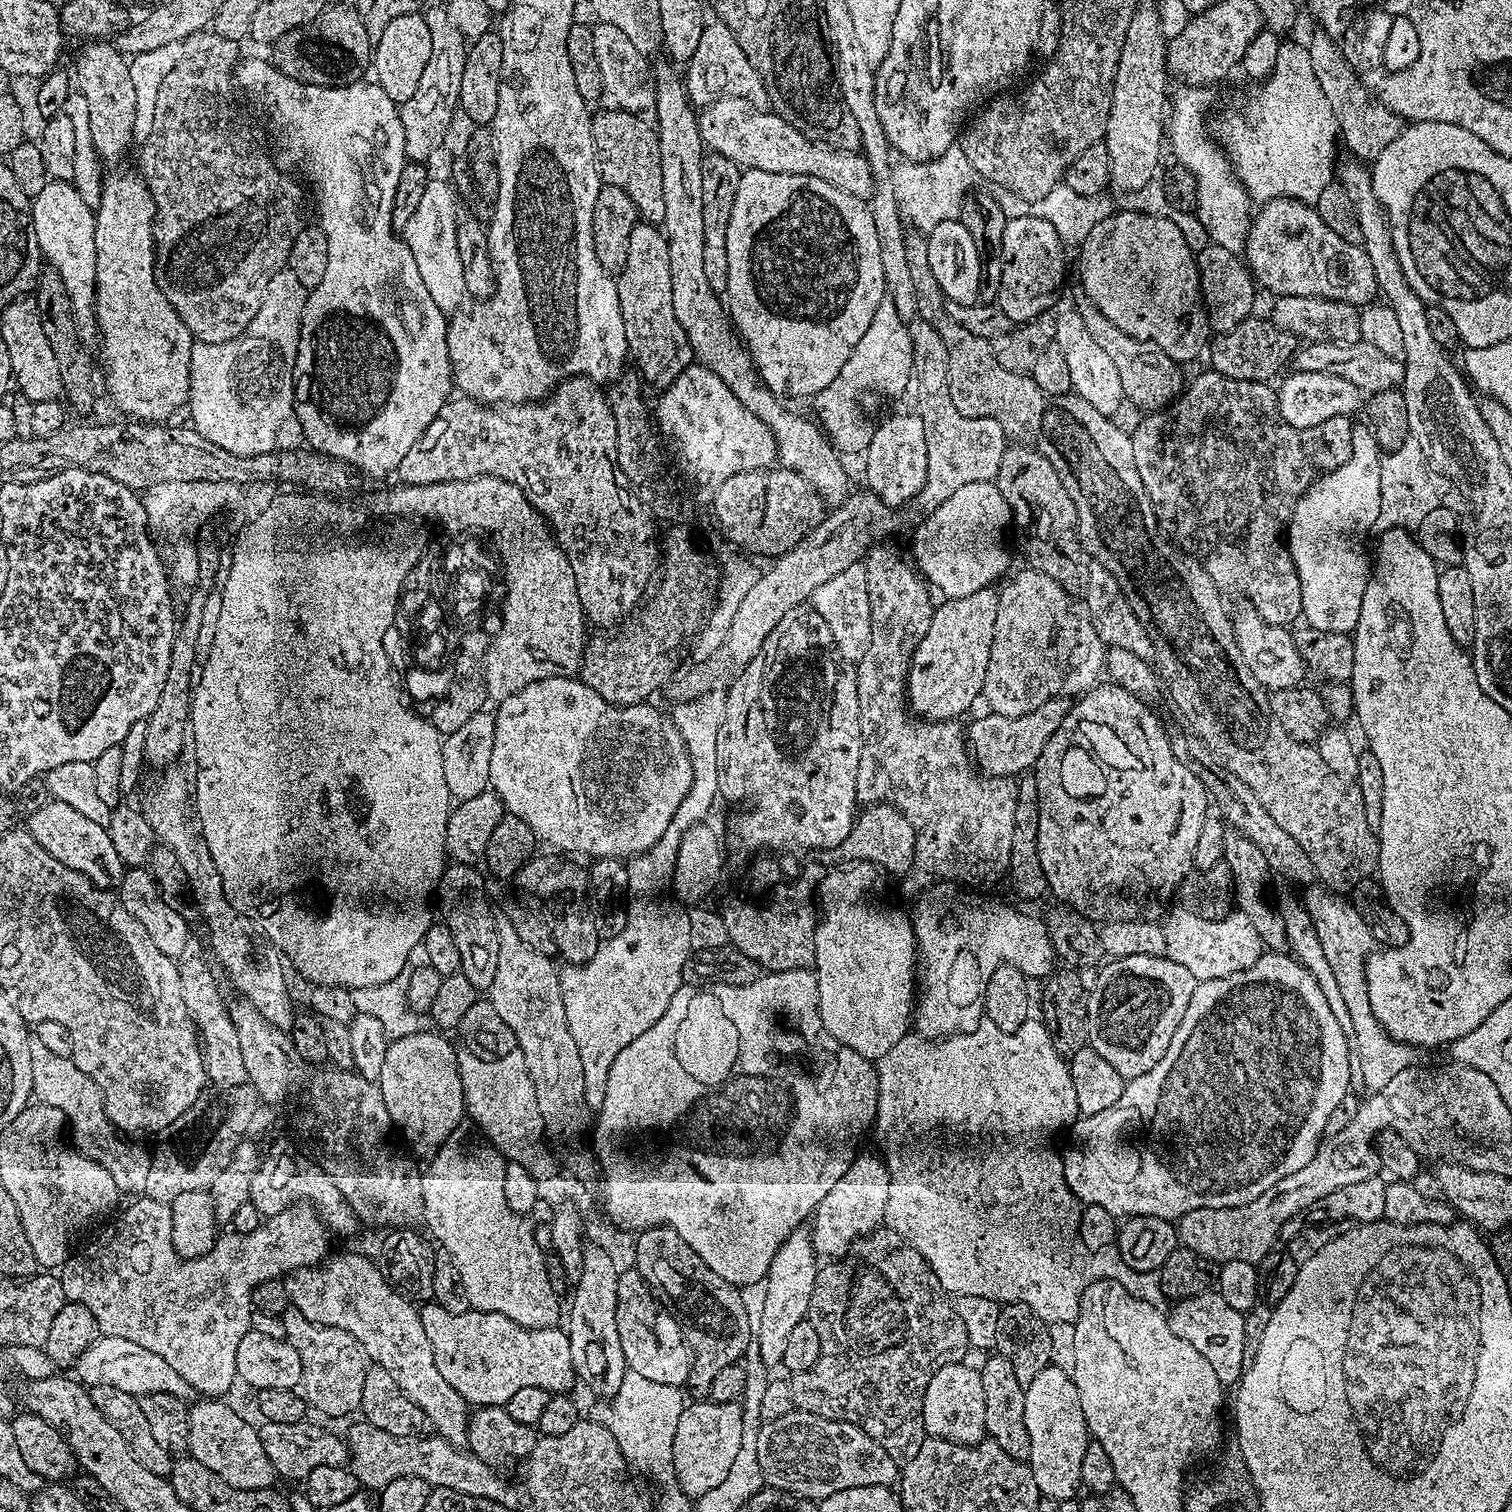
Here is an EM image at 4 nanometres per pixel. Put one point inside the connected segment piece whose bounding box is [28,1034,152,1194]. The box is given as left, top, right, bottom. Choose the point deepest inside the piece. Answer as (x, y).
(56, 1080)

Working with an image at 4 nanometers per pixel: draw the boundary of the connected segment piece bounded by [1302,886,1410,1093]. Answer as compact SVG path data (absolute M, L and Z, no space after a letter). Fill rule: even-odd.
M1320 886L1312 887L1316 888L1302 896L1302 903L1314 922L1314 930L1318 930L1318 942L1322 942L1326 962L1330 962L1334 982L1338 982L1338 991L1342 994L1346 1028L1350 1033L1350 1048L1354 1053L1358 1080L1368 1087L1369 1093L1377 1092L1386 1086L1386 1082L1390 1082L1390 1078L1394 1078L1394 1074L1398 1074L1398 1070L1409 1067L1410 1049L1407 1044L1391 1040L1384 1027L1374 1018L1374 1010L1370 1010L1364 961L1373 951L1374 941L1368 923L1343 895L1333 894Z

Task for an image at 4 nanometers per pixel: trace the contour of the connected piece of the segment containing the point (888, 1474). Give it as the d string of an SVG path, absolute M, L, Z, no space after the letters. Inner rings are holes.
M794 1410L777 1420L770 1420L759 1425L760 1433L756 1436L754 1447L758 1466L764 1475L765 1485L777 1488L780 1492L791 1492L794 1496L802 1496L805 1500L819 1502L830 1494L838 1494L847 1488L858 1486L892 1486L898 1480L896 1461L874 1442L858 1426L847 1424L844 1420L822 1418L818 1414L810 1414Z

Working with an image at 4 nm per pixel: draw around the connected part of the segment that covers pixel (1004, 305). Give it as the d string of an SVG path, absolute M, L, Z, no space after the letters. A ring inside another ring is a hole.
M1042 215L1013 216L1005 223L1002 230L1002 246L998 253L1002 274L994 303L1013 325L1025 324L1027 320L1038 318L1053 307L1051 304L1056 300L1056 291L1064 280L1064 251L1066 245L1060 239L1058 230Z

